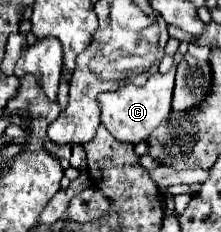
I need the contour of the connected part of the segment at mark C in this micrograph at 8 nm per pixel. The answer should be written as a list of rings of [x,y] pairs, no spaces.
[[[170,69],[166,75],[156,73],[152,75],[146,85],[136,87],[132,83],[112,91],[112,93],[100,93],[98,103],[100,103],[100,121],[102,125],[120,141],[124,143],[140,143],[146,141],[148,135],[170,115],[172,109],[172,89],[174,89],[174,75],[176,71]]]

